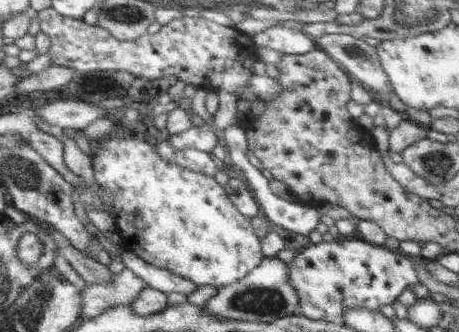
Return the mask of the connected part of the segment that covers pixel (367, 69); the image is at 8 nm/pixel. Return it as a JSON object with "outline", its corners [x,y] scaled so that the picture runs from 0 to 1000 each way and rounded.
{"outline":[[[730,99],[697,108],[686,127],[688,142],[708,154],[763,226],[769,247],[826,280],[837,304],[850,292],[852,277],[858,277],[845,226],[828,205],[824,154],[819,154],[828,117],[815,117],[810,130],[819,136],[806,136],[797,117]]]}

